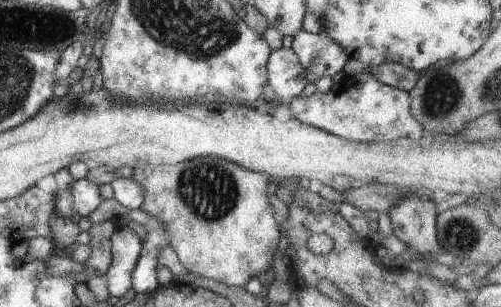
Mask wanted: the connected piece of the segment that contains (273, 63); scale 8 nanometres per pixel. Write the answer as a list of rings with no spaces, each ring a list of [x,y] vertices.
[[[292,49],[273,50],[266,64],[268,85],[279,98],[291,101],[308,85],[307,71],[301,66],[299,57]]]

